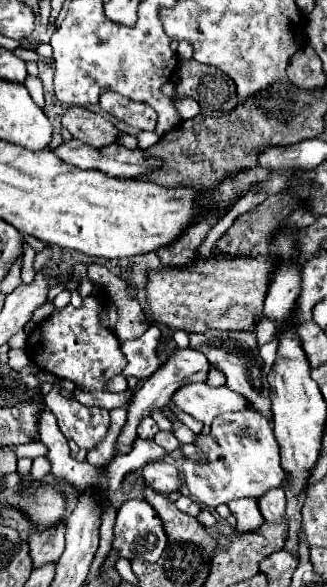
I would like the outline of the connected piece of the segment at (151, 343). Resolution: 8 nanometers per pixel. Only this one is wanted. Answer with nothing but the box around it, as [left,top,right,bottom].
[122,325,162,379]

